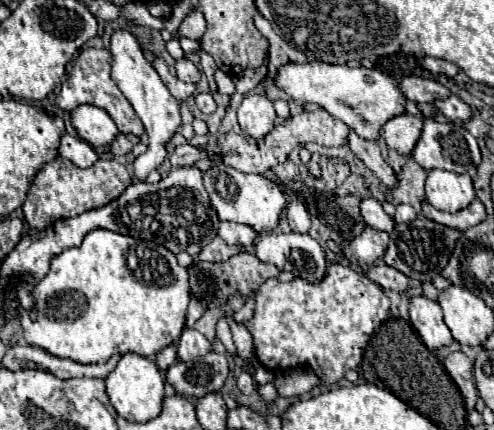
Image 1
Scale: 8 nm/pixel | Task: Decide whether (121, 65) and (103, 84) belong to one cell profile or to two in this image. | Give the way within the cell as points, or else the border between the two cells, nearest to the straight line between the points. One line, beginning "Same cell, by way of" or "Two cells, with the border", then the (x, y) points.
Two cells, with the border (109, 50), (112, 55), (112, 78), (116, 86), (122, 91), (122, 94), (126, 96), (128, 102), (132, 104), (134, 112), (140, 117), (145, 132)

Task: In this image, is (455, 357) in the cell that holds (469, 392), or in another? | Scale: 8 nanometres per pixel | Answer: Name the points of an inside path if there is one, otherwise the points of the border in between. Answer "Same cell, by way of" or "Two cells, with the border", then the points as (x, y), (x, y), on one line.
Same cell, by way of (459, 380)

